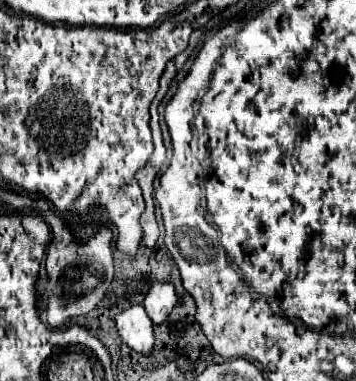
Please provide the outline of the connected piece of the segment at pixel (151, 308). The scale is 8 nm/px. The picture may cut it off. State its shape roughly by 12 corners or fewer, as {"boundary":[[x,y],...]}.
{"boundary":[[173,284],[149,286],[143,306],[161,324],[177,304]]}

